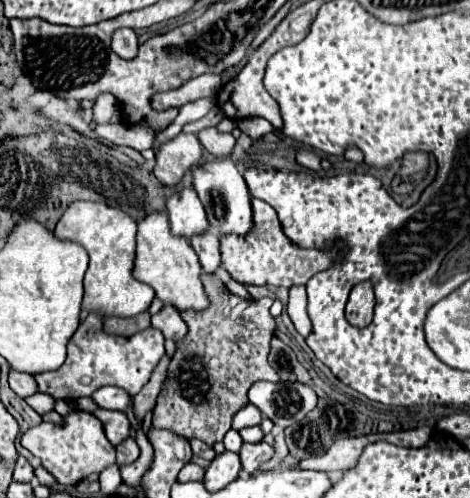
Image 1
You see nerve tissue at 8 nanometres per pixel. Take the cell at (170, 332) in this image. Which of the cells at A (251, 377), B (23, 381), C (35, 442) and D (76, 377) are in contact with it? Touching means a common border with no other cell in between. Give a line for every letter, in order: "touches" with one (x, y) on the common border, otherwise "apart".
A: touches (186, 325)
B: apart
C: apart
D: touches (159, 330)

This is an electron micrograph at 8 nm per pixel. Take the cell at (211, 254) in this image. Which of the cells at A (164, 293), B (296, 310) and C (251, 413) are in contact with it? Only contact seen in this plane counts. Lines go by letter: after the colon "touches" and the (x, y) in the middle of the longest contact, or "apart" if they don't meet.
A: touches (197, 255)
B: apart
C: apart

